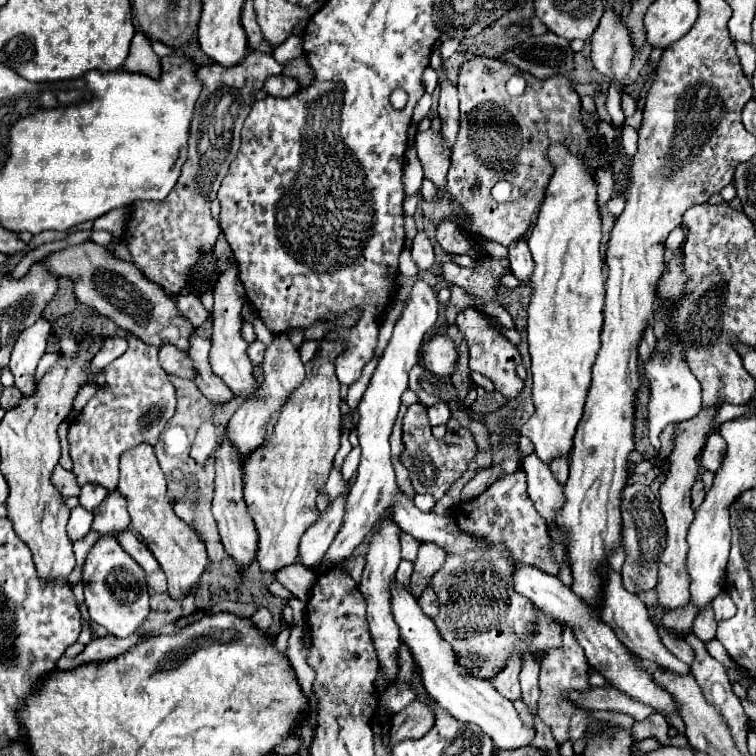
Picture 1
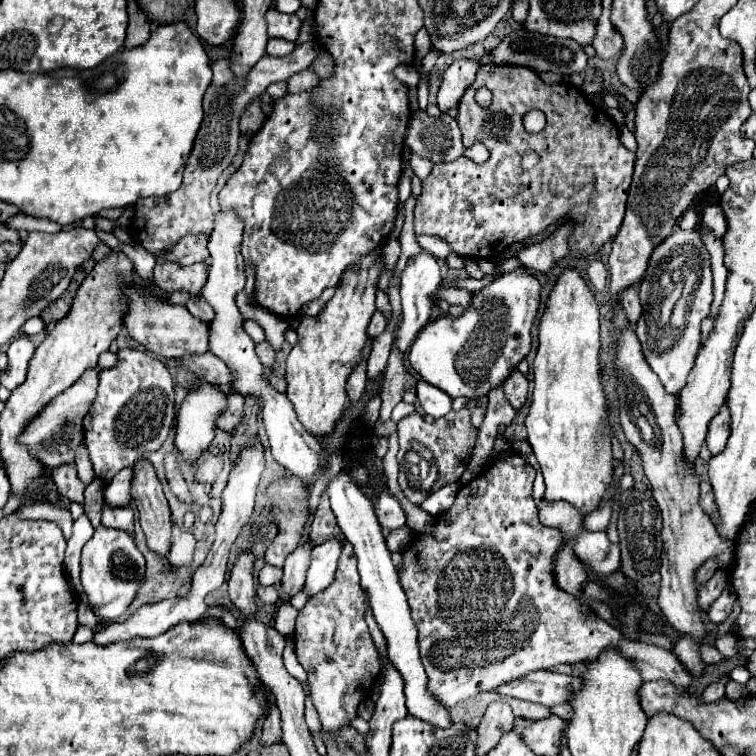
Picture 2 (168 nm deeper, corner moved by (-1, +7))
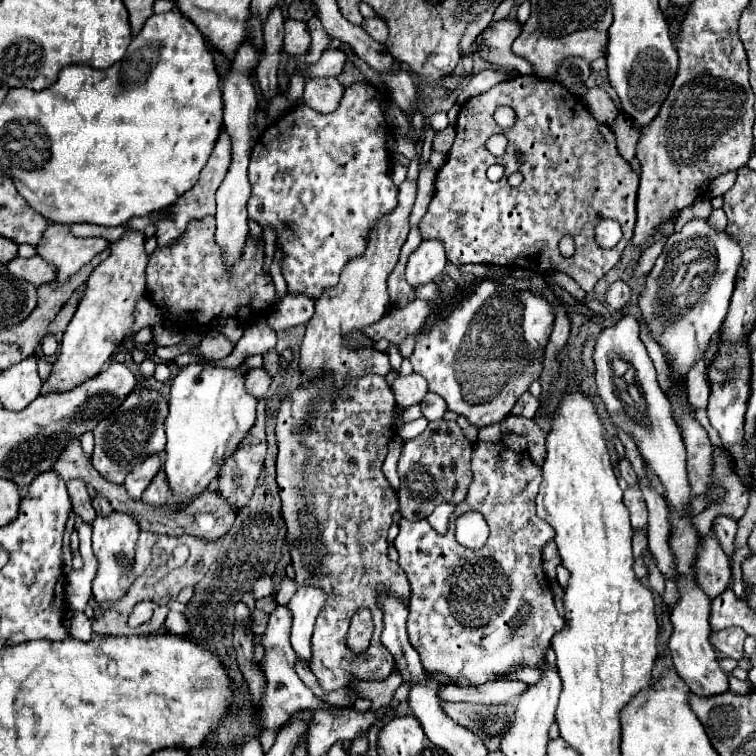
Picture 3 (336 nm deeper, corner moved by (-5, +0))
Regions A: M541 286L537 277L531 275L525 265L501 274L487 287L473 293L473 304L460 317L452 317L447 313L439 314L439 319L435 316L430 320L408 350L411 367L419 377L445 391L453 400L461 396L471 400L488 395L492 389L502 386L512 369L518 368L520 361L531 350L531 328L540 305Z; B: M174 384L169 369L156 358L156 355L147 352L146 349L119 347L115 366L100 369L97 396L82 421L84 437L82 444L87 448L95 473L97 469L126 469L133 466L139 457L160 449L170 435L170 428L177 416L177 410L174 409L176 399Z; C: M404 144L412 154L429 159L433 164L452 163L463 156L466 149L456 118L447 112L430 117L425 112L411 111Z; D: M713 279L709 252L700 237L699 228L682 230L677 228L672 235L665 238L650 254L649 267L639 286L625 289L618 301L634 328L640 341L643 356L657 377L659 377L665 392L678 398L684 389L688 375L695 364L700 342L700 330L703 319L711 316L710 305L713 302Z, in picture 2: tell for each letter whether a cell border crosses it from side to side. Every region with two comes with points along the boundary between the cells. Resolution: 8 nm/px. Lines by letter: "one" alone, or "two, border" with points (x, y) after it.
A: one
B: one
C: one
D: two, border (638, 286), (637, 296), (641, 306), (641, 315), (635, 321), (634, 326)

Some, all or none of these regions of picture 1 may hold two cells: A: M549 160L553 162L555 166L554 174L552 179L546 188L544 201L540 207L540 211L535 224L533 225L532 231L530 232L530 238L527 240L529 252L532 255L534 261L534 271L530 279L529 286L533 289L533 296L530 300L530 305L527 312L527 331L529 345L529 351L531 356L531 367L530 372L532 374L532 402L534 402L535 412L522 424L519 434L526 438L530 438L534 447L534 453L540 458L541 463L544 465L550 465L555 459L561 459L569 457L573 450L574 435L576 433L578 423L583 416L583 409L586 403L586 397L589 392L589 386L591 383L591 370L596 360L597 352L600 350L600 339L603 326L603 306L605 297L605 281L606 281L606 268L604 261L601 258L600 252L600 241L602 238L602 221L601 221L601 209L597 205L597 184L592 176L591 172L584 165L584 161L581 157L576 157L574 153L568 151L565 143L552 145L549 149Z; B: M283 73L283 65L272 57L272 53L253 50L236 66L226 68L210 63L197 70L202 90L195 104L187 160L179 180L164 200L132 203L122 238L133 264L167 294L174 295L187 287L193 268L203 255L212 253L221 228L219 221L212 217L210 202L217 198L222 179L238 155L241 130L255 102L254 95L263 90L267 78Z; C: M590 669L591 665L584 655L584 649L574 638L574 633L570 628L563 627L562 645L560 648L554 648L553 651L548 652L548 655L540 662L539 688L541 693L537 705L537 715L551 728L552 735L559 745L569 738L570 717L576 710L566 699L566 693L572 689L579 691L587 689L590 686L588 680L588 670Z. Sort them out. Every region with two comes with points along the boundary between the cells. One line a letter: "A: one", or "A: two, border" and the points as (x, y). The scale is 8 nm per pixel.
A: one
B: one
C: one

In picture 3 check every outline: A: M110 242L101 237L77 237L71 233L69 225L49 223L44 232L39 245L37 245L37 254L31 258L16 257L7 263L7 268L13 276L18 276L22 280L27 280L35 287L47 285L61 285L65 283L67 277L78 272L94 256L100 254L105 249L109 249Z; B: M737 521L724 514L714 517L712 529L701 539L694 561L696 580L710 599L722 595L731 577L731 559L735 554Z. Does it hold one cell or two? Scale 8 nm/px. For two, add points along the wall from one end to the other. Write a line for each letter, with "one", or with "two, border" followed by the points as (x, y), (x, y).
A: two, border (36, 254), (46, 259), (56, 269), (56, 278), (52, 283)
B: two, border (712, 529), (720, 547), (730, 556)

